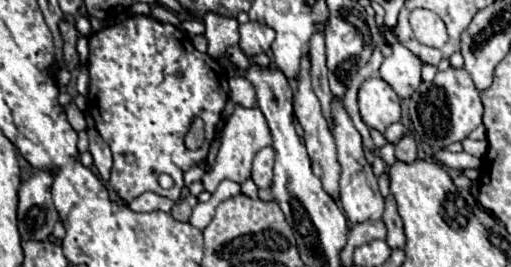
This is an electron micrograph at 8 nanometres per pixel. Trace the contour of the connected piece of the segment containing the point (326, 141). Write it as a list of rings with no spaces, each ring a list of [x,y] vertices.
[[[307,56],[301,58],[301,70],[299,70],[299,88],[297,88],[297,96],[295,96],[295,116],[299,120],[299,124],[305,130],[305,148],[313,160],[313,172],[319,176],[319,180],[323,182],[325,192],[329,192],[333,198],[339,194],[339,174],[341,174],[341,166],[337,162],[337,152],[335,152],[335,140],[333,134],[327,126],[327,120],[321,112],[321,104],[313,92],[311,86],[311,62]]]

